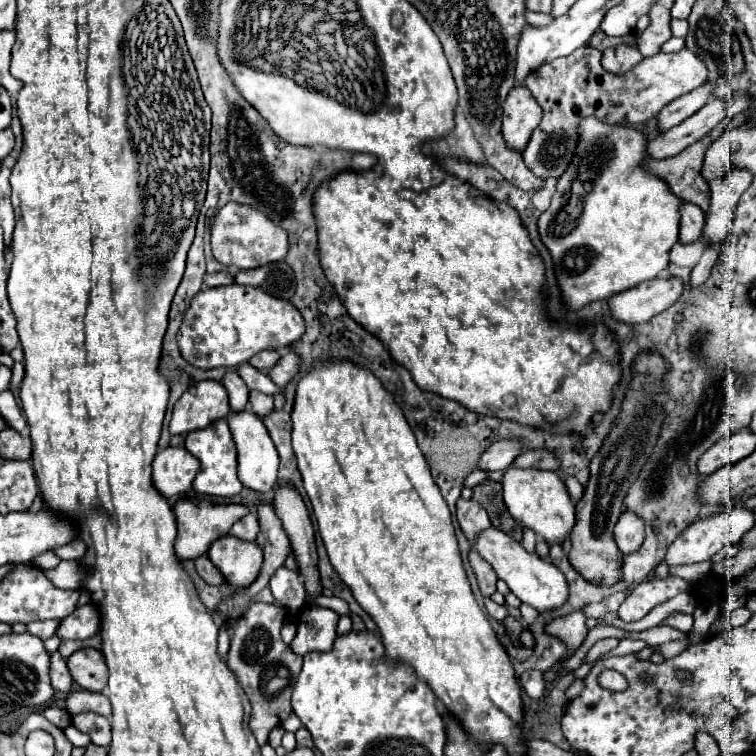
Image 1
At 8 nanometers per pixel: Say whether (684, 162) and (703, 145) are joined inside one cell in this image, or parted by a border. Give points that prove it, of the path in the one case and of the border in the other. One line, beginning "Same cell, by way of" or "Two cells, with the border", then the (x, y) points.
Same cell, by way of (693, 154)

